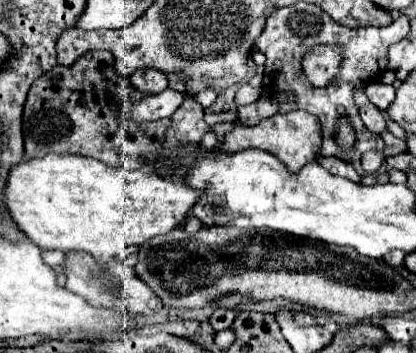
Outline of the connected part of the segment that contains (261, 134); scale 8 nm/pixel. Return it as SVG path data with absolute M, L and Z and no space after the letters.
M291 111L291 113L277 113L253 127L237 125L231 133L225 135L225 143L221 151L233 153L241 149L265 149L275 157L279 157L289 171L299 171L303 165L307 165L317 157L321 143L323 143L323 133L321 133L319 119L307 111Z

